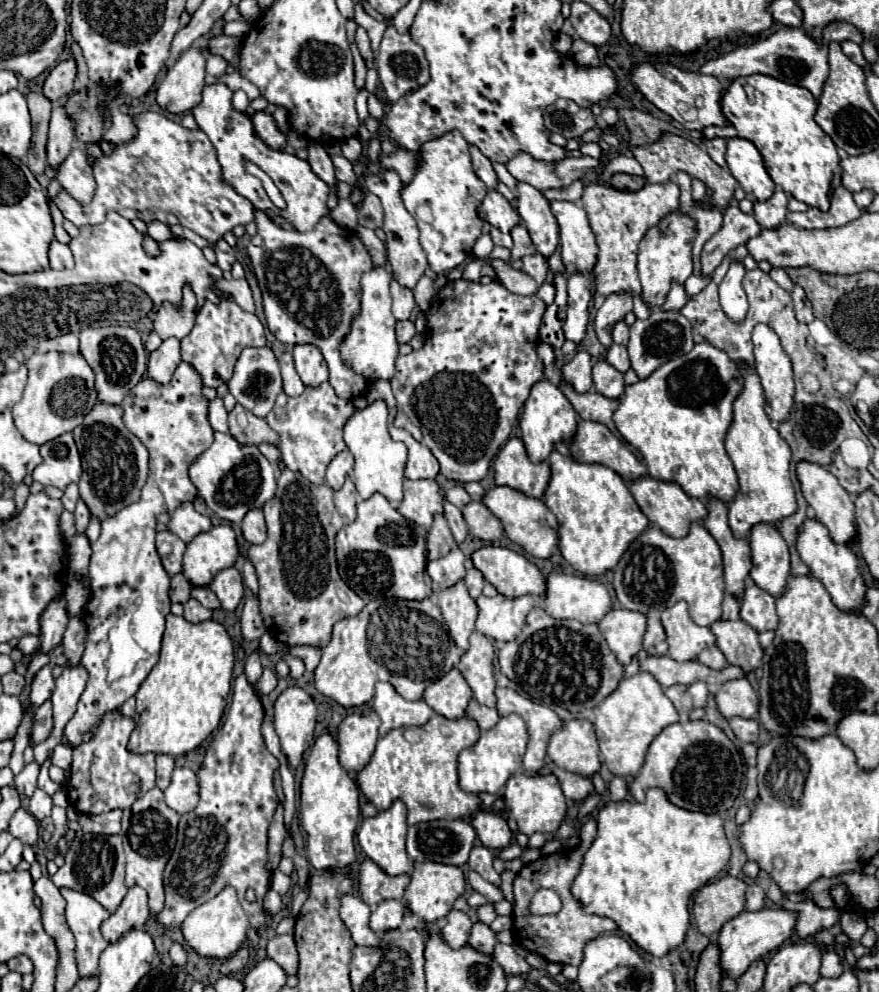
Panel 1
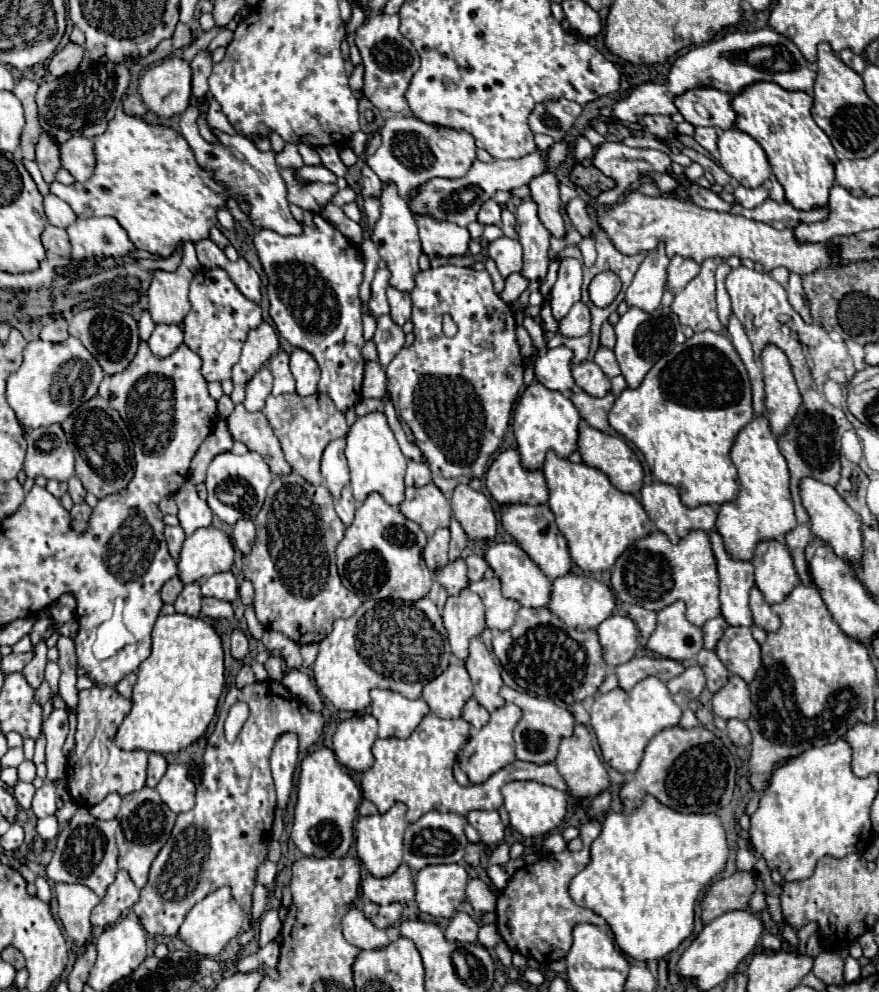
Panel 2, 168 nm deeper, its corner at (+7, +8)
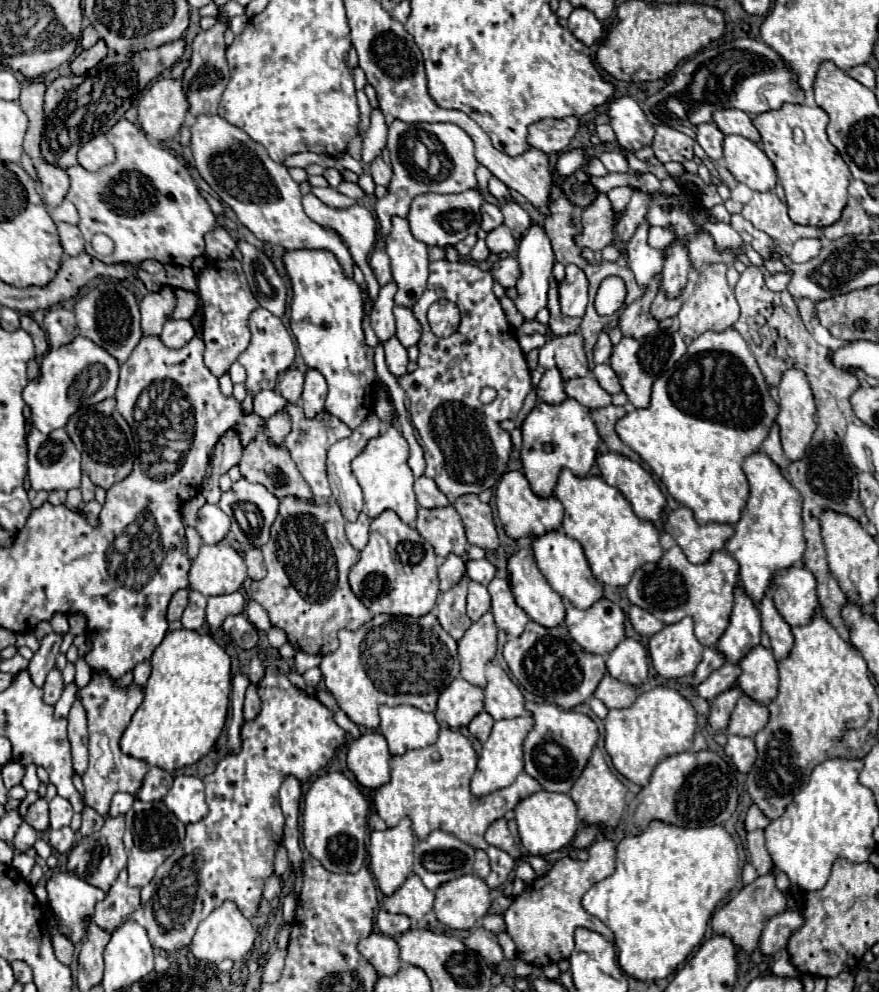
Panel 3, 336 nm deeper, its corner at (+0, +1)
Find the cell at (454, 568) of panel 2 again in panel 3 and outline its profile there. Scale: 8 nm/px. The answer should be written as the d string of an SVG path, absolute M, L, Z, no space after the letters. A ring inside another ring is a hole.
M469 582L469 594L467 594L467 614L475 622L483 614L491 610L491 596L483 584Z

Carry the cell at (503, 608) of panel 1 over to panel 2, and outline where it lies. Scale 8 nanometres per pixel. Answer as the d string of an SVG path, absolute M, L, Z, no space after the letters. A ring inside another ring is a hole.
M496 577L470 583L470 591L478 593L486 607L486 627L496 631L506 631L514 625L514 617L520 609L518 601L506 599L500 591L500 581Z

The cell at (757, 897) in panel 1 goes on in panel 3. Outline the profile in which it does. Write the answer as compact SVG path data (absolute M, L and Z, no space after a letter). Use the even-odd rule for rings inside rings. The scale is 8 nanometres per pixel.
M793 910L793 912L785 912L779 914L775 918L769 920L763 938L761 938L761 952L767 958L777 956L781 950L787 948L789 936L799 930L805 924L805 916L803 910Z

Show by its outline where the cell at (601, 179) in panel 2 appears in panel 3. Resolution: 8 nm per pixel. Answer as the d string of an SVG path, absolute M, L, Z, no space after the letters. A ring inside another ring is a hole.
M579 170L579 172L571 174L571 176L567 176L567 178L563 180L561 190L563 190L565 198L567 198L571 204L581 206L581 208L585 208L587 204L591 204L591 200L597 196L597 190L589 184L589 178L587 178L587 174L585 174L583 170Z

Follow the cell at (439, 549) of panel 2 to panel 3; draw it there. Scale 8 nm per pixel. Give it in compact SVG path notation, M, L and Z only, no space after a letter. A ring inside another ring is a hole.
M449 554L441 566L439 566L439 588L441 592L447 592L449 588L453 588L465 574L465 562L463 558L455 556L455 554Z

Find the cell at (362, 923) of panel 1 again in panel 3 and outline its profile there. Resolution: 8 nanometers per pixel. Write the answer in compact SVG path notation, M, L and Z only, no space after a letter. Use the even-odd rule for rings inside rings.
M373 932L371 936L363 938L359 942L359 952L373 964L377 974L381 976L393 976L401 968L399 960L399 946L393 938Z

